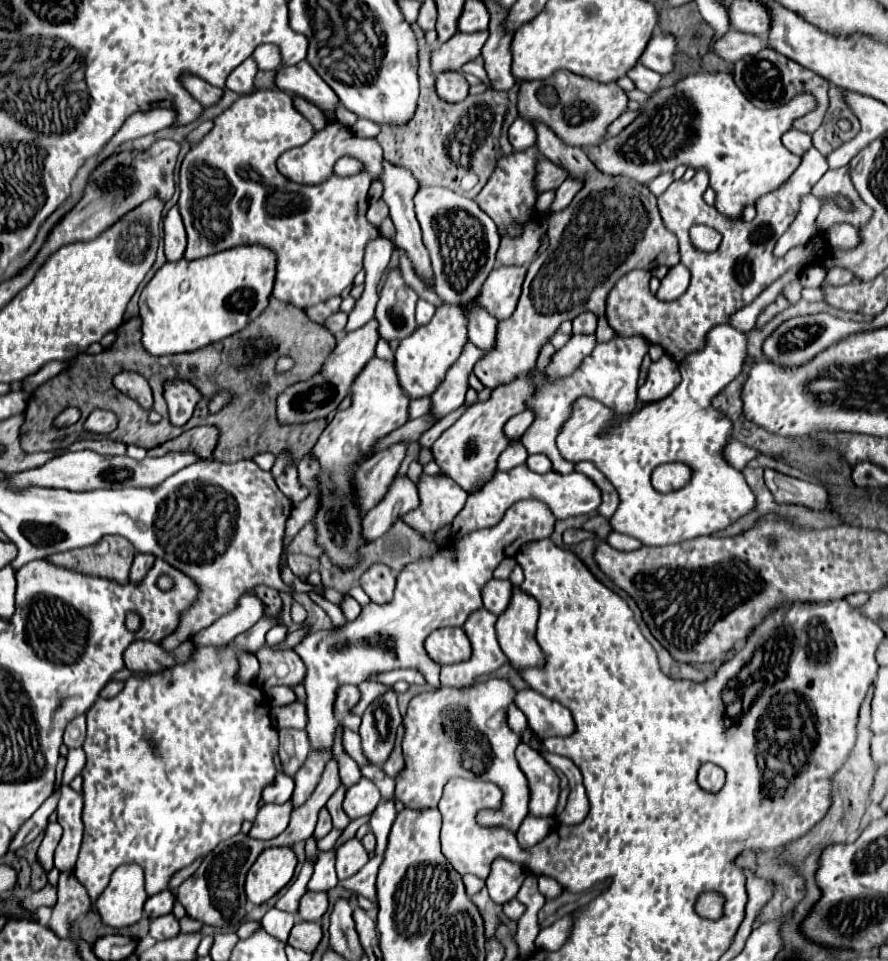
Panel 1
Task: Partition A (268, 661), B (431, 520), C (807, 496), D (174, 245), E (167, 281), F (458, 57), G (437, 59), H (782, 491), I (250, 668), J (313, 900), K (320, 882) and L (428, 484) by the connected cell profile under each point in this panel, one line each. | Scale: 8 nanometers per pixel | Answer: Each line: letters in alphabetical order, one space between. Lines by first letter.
A
B L
C H
D
E
F G
I
J
K

